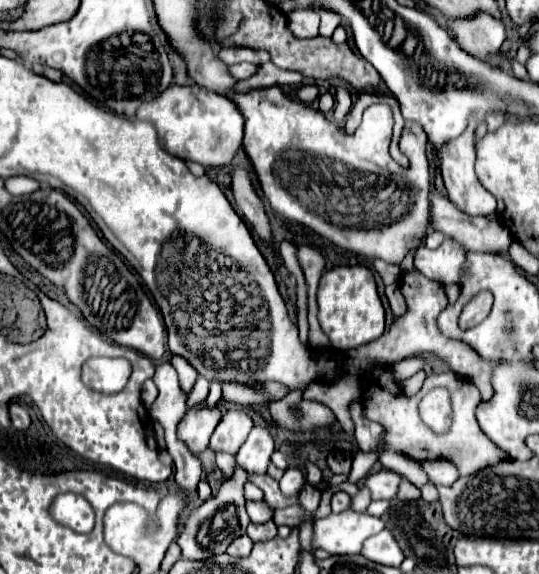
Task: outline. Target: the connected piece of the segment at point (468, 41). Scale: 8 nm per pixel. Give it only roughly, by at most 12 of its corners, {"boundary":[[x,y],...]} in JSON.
{"boundary":[[492,16],[454,20],[450,30],[472,56],[490,62],[506,40]]}

